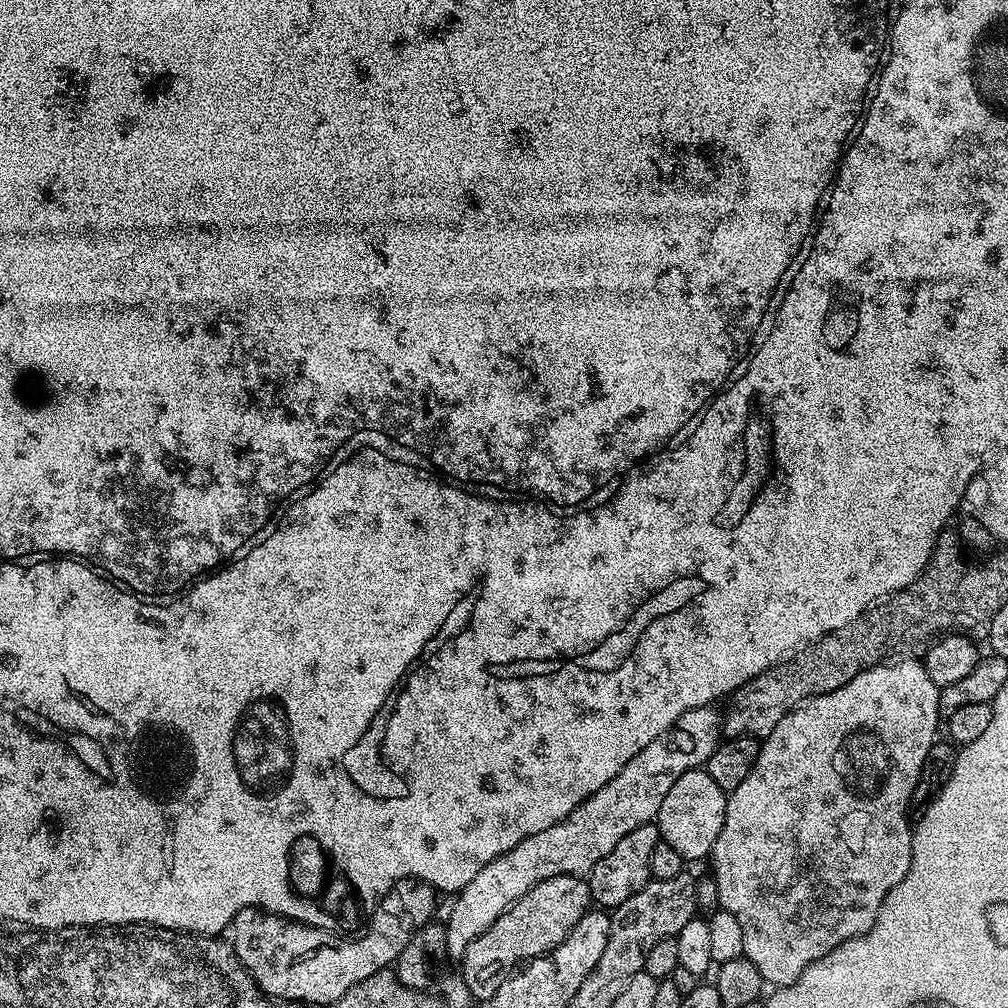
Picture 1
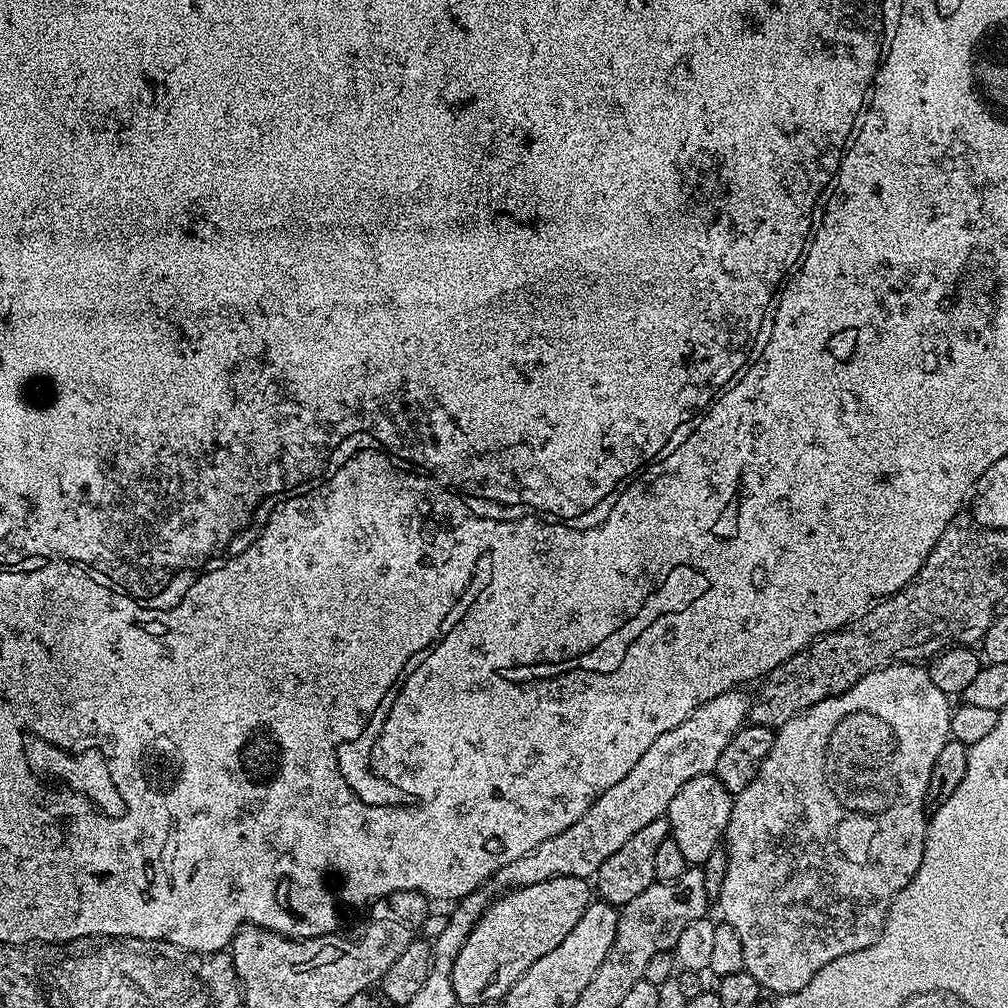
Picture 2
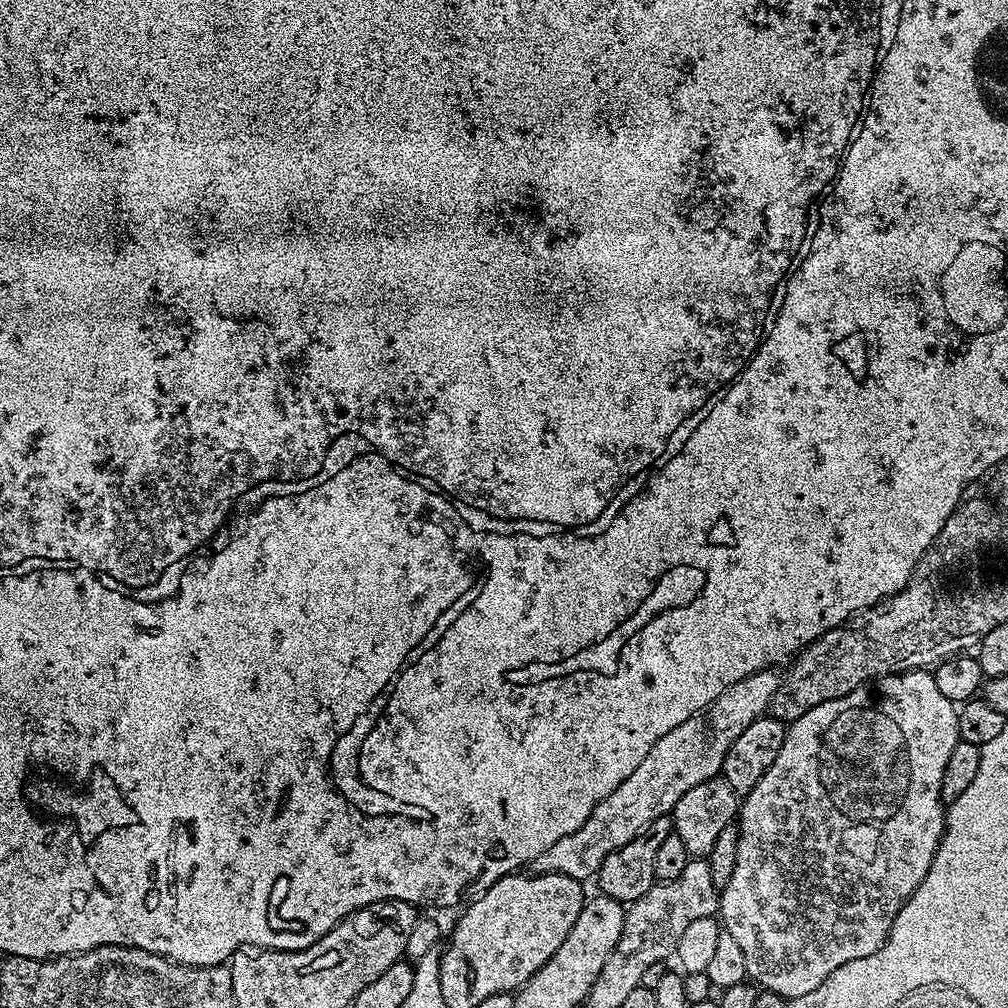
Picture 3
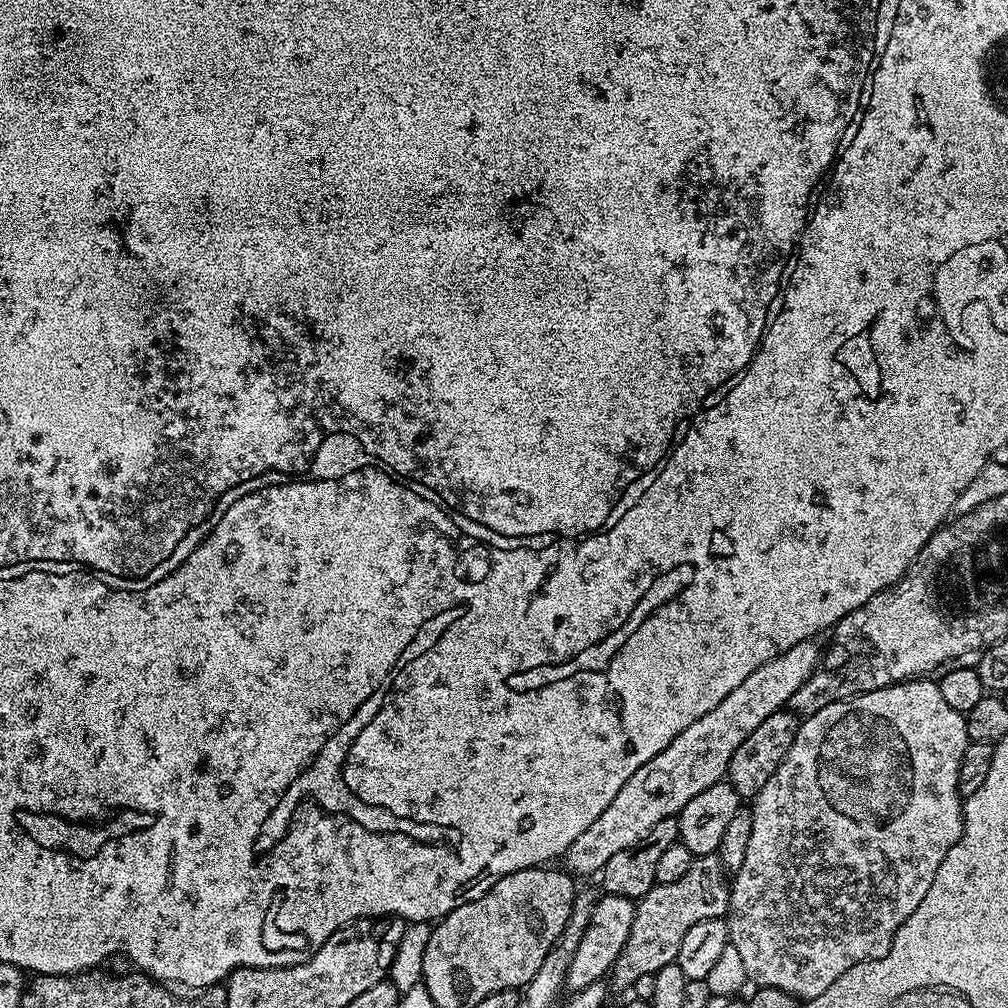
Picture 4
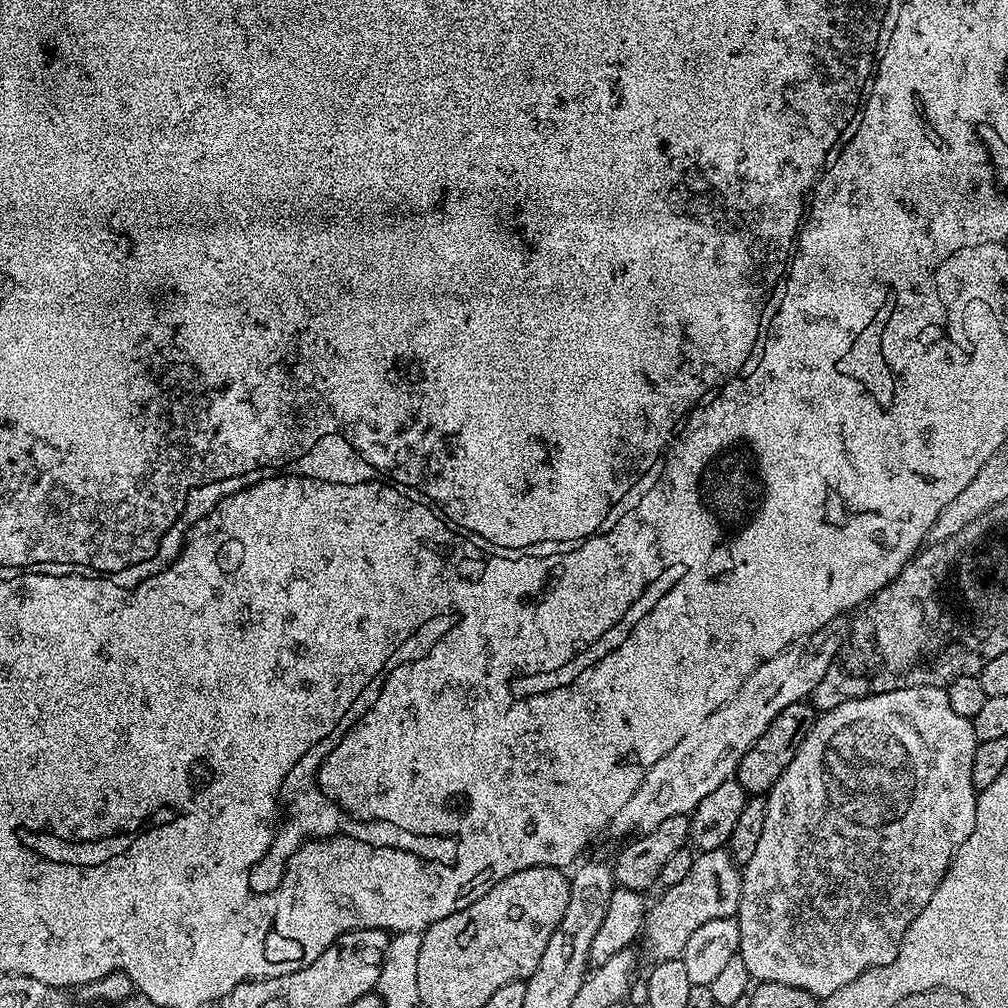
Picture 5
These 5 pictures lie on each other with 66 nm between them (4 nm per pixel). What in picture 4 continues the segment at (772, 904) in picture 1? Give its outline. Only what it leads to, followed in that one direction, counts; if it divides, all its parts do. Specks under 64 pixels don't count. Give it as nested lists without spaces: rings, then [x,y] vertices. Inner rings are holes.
[[[913,678],[885,688],[875,688],[861,696],[851,696],[849,700],[830,702],[814,714],[803,717],[800,729],[782,758],[782,766],[774,770],[770,782],[751,801],[750,843],[746,846],[746,858],[742,870],[731,877],[728,894],[728,939],[736,947],[746,966],[746,974],[753,985],[777,988],[791,992],[801,1001],[807,1002],[818,998],[825,990],[830,990],[850,966],[863,960],[877,960],[890,950],[894,934],[918,910],[926,890],[934,886],[934,874],[942,866],[942,858],[958,842],[964,829],[964,806],[960,795],[960,767],[962,754],[966,754],[968,731],[964,721],[965,713],[954,710],[942,699],[939,683],[932,678]]]

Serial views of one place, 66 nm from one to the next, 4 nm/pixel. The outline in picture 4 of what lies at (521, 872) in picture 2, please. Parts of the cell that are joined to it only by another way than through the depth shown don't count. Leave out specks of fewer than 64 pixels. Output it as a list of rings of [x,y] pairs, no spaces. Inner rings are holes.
[[[815,639],[803,640],[798,642],[798,646],[786,650],[778,658],[758,666],[758,670],[754,670],[754,674],[750,674],[750,678],[746,678],[746,682],[742,682],[742,686],[730,690],[730,694],[726,694],[726,698],[722,698],[722,702],[718,702],[718,706],[714,706],[714,710],[710,710],[710,714],[702,714],[702,718],[698,722],[686,726],[686,730],[682,730],[682,734],[678,734],[678,738],[674,738],[674,742],[670,742],[670,746],[666,746],[666,750],[662,750],[654,758],[650,758],[650,762],[646,762],[646,766],[638,769],[634,778],[630,778],[630,782],[626,782],[626,786],[622,786],[622,790],[618,790],[614,802],[610,802],[610,806],[606,806],[603,814],[594,818],[594,822],[590,826],[586,826],[586,830],[578,836],[574,846],[570,846],[570,850],[564,853],[563,867],[577,877],[592,876],[595,872],[596,875],[603,873],[606,862],[610,862],[610,858],[614,858],[614,854],[626,850],[626,846],[634,846],[638,842],[642,842],[642,838],[646,838],[646,834],[650,834],[650,830],[654,830],[654,826],[658,826],[658,822],[662,822],[662,818],[679,817],[682,806],[686,806],[686,802],[690,802],[690,798],[694,798],[694,794],[702,794],[702,790],[706,790],[706,786],[721,783],[728,775],[730,758],[734,754],[734,750],[738,750],[738,746],[742,746],[745,738],[765,718],[770,718],[770,714],[781,711],[787,705],[788,699],[808,681],[822,655],[821,645],[818,646],[816,643]]]

